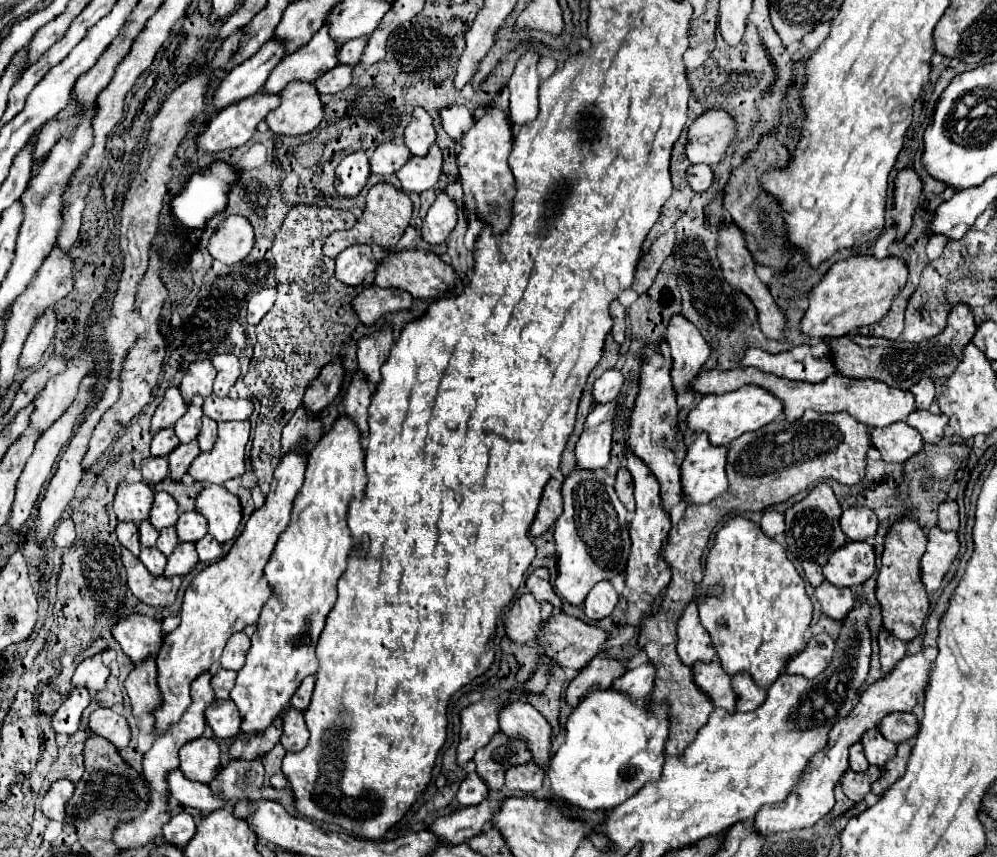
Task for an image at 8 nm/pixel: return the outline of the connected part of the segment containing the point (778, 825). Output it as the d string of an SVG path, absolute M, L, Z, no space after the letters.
M919 652L913 656L905 656L897 664L897 670L893 670L893 674L871 684L859 696L859 702L851 710L849 718L843 718L841 722L837 722L833 726L833 730L829 734L829 744L825 746L825 750L821 750L821 754L817 754L817 758L813 758L813 762L809 764L809 770L805 770L805 782L801 782L801 786L797 786L797 790L793 790L793 794L789 794L789 798L785 802L781 802L777 806L763 806L757 812L755 830L761 836L769 836L775 832L785 832L785 830L811 828L817 820L821 820L833 808L833 804L835 804L833 790L841 782L845 770L849 770L849 762L847 762L849 746L859 742L859 738L863 736L865 730L879 726L887 714L913 712L919 704L919 694L925 690L929 672L931 672L931 662L923 656L923 652Z

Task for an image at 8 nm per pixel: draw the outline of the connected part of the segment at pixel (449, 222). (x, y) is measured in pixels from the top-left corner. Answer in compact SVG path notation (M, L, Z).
M439 194L423 220L423 240L429 246L441 246L457 222L457 206L447 194Z

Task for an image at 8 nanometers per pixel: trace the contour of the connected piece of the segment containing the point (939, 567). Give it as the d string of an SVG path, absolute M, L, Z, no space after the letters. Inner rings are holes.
M937 526L929 530L927 538L927 552L921 558L921 580L925 582L927 592L935 592L941 588L945 574L957 558L961 542L957 538L957 532L943 532Z

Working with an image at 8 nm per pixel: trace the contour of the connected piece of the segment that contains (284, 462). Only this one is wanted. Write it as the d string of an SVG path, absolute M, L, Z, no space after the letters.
M301 448L285 454L275 468L275 476L271 480L271 490L267 492L265 504L249 516L241 536L235 540L229 554L217 560L215 564L203 568L191 580L181 606L181 624L177 630L165 636L165 646L157 656L157 682L161 686L161 692L165 694L165 706L161 706L161 710L157 712L157 734L165 732L169 724L177 722L189 708L191 682L201 672L217 666L225 642L231 638L231 634L259 620L263 606L273 594L273 588L265 580L263 570L275 550L279 534L289 524L293 500L303 486L305 466L307 454L301 452Z

